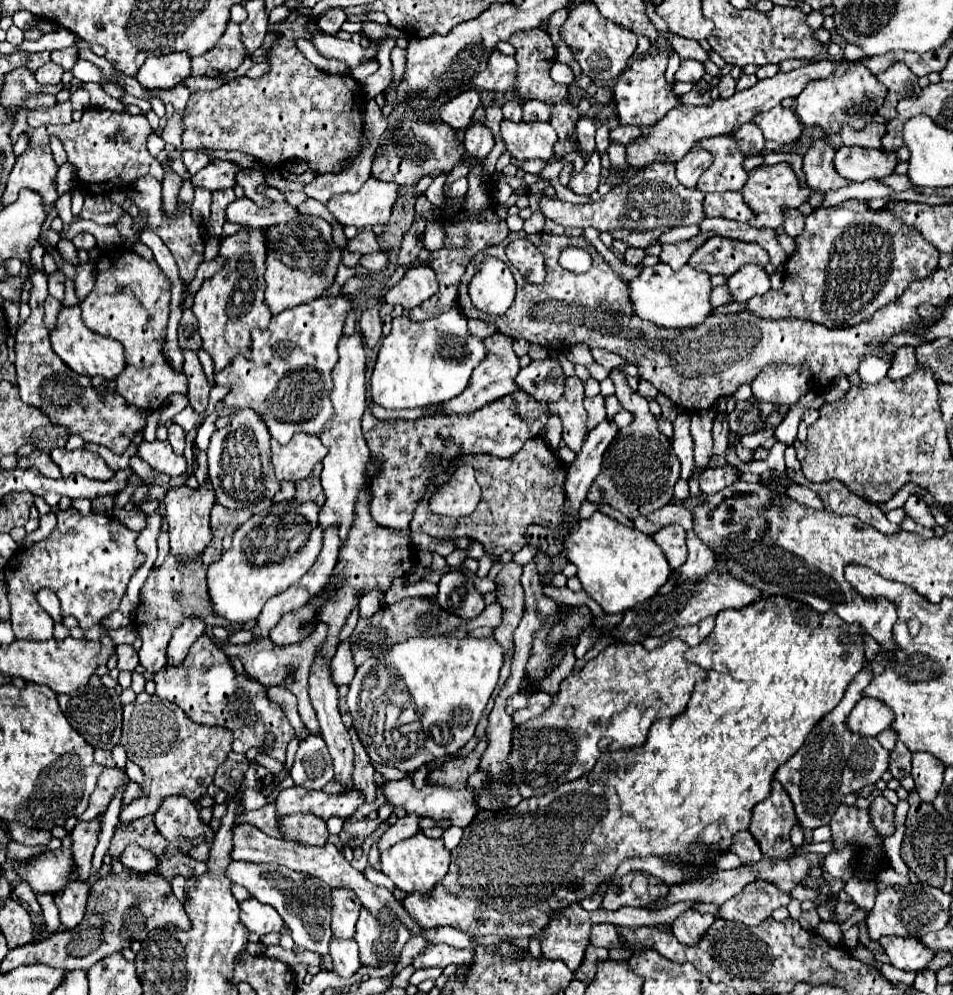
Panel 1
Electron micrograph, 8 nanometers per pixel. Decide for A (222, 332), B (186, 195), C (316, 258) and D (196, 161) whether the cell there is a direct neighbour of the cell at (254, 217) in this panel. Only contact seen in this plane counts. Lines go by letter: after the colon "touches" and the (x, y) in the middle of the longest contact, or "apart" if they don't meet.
A: touches (258, 226)
B: apart
C: touches (284, 222)
D: apart

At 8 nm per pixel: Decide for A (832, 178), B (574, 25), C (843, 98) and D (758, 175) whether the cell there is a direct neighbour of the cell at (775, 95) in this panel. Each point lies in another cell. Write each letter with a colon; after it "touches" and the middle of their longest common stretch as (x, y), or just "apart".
A: apart
B: apart
C: touches (819, 79)
D: apart

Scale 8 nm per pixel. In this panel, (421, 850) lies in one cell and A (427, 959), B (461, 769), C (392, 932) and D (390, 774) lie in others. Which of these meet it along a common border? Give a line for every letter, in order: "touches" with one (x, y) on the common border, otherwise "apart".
A: apart
B: apart
C: apart
D: apart

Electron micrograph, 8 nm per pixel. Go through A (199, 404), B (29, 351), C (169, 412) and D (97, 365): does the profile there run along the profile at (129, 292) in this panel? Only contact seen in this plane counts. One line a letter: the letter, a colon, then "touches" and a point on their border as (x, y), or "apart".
A: touches (186, 381)
B: touches (130, 402)
C: touches (169, 396)
D: touches (105, 336)

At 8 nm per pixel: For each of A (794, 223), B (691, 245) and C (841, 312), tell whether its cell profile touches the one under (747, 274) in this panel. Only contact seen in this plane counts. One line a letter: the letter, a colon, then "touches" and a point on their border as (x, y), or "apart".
A: apart
B: apart
C: touches (758, 295)

